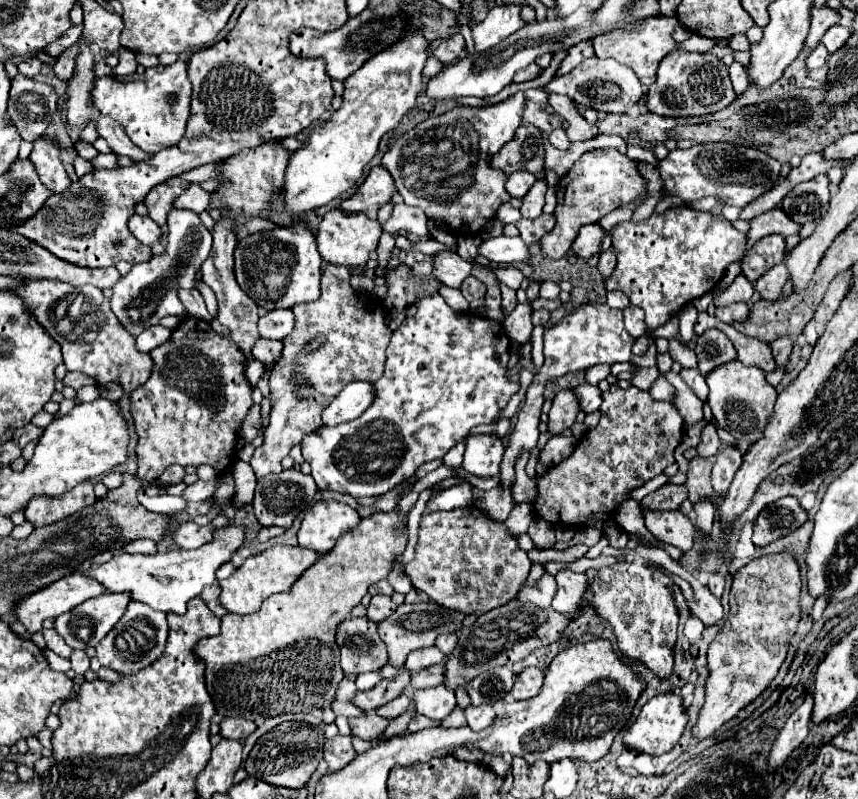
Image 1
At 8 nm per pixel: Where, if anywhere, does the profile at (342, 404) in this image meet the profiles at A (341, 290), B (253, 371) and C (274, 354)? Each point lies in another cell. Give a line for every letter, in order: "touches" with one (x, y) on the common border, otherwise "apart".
A: touches (338, 393)
B: apart
C: apart

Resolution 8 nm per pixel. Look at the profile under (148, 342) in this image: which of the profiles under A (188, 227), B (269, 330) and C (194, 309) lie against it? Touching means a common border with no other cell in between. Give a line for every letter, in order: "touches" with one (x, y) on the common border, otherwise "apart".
A: touches (145, 329)
B: apart
C: apart

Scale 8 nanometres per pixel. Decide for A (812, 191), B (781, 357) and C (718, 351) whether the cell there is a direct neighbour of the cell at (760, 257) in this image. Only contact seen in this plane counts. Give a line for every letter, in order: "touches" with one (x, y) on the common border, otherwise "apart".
A: apart
B: apart
C: apart

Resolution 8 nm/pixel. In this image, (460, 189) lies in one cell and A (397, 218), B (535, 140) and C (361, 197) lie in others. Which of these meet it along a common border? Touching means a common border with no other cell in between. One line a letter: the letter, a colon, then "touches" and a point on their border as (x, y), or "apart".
A: touches (419, 208)
B: touches (498, 151)
C: touches (391, 176)

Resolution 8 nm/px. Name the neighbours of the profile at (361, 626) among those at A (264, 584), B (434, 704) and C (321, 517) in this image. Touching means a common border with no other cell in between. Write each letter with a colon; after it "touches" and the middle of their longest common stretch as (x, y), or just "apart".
A: apart
B: apart
C: apart

